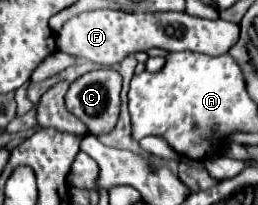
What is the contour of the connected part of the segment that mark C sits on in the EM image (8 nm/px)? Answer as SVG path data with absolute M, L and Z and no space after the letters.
M111 68L91 70L69 86L65 104L67 104L69 112L73 112L89 128L91 134L105 134L115 126L115 122L119 118L119 104L121 104L119 92L121 92L121 74L119 72L115 72Z

